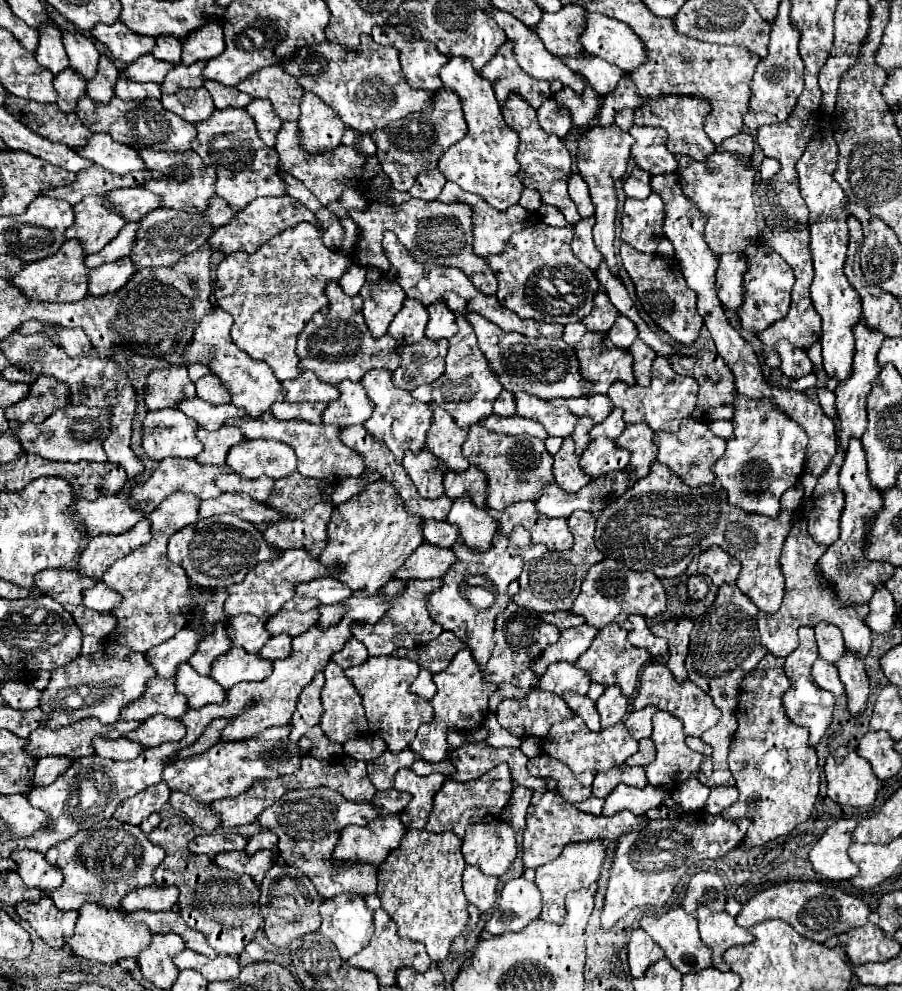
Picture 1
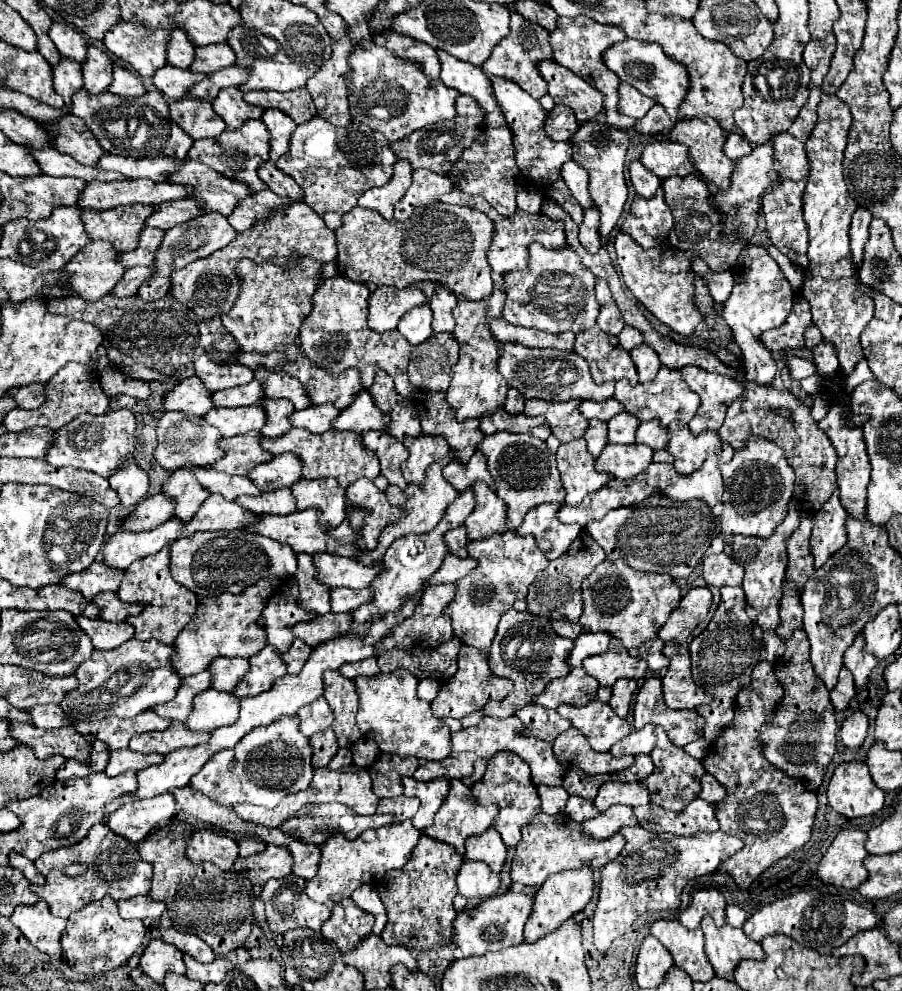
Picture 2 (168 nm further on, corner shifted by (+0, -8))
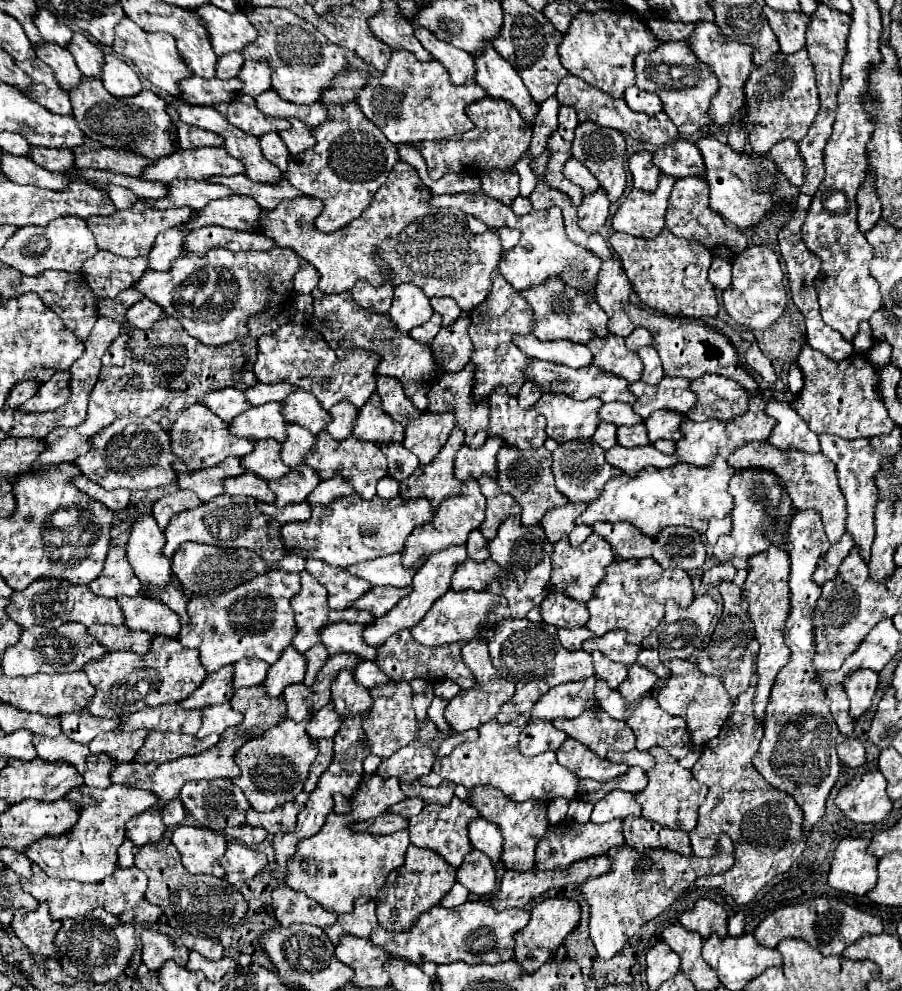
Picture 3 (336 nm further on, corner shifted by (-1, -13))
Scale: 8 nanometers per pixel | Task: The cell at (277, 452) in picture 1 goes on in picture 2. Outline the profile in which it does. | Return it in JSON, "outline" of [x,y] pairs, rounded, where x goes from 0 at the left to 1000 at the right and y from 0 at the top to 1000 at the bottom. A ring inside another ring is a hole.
{"outline":[[[322,456],[308,458],[308,460],[302,460],[302,464],[286,468],[273,480],[290,496],[293,494],[295,496],[297,494],[306,494],[306,492],[319,492],[330,482],[335,482],[335,478],[333,478],[333,464],[330,464],[330,460],[326,460]]]}

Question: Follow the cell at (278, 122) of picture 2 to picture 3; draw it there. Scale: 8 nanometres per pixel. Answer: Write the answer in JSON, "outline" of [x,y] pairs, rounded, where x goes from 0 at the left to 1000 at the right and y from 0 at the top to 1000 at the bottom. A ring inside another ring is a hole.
{"outline":[[[320,120],[320,124],[323,124],[323,130],[309,134],[314,138],[314,142],[318,144],[318,150],[325,156],[331,156],[331,154],[345,150],[349,146],[349,138],[345,134],[345,128],[329,122],[329,120]]]}

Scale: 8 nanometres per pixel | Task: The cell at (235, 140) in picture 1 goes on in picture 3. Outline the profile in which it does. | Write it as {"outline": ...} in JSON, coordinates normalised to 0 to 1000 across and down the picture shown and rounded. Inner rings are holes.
{"outline":[[[296,134],[289,138],[289,150],[294,160],[307,166],[314,174],[317,173],[319,164],[323,160],[323,154],[318,150],[318,146],[314,144],[314,140],[309,138],[309,134]]]}

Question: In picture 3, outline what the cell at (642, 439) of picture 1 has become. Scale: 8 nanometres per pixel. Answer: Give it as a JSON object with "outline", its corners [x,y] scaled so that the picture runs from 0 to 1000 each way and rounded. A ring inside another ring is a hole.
{"outline":[[[731,413],[731,415],[722,417],[720,423],[715,423],[715,431],[720,435],[722,447],[726,447],[728,443],[753,445],[757,441],[757,437],[755,437],[755,427],[757,425],[759,425],[759,421],[748,417],[748,415]]]}

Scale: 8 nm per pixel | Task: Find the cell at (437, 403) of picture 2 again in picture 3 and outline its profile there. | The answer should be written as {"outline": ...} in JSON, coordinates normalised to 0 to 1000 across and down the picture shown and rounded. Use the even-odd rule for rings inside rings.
{"outline":[[[520,366],[516,368],[516,372],[511,374],[502,374],[502,376],[493,376],[476,395],[476,411],[482,417],[491,417],[491,415],[502,415],[504,423],[507,423],[507,431],[511,431],[516,435],[516,447],[522,449],[524,453],[529,453],[531,449],[535,449],[535,445],[540,443],[540,431],[542,431],[542,407],[538,405],[527,405],[524,401],[524,388],[527,388],[527,368]]]}

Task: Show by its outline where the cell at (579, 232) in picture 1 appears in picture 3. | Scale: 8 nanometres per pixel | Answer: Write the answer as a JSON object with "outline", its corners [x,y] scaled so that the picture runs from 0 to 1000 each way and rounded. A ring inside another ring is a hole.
{"outline":[[[666,189],[662,193],[649,197],[642,207],[642,227],[646,227],[646,231],[651,231],[651,235],[666,233],[666,229],[671,227],[671,223],[675,219],[675,207],[677,207],[677,203],[673,201],[671,191],[666,191]]]}

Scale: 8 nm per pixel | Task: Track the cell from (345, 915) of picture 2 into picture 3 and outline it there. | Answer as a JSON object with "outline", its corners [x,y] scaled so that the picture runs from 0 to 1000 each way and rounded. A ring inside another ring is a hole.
{"outline":[[[398,905],[394,909],[394,915],[389,921],[376,923],[374,931],[367,935],[360,935],[360,943],[367,948],[369,954],[374,954],[376,946],[380,941],[394,943],[394,946],[409,946],[414,933],[418,933],[416,925],[416,909],[409,905]]]}

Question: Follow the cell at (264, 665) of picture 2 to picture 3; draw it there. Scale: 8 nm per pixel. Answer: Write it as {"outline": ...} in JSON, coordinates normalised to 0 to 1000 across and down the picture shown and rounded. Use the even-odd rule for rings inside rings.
{"outline":[[[320,651],[314,657],[314,661],[309,663],[309,667],[298,673],[298,679],[294,685],[296,699],[300,699],[300,703],[305,703],[305,699],[314,699],[314,695],[318,691],[336,689],[338,677],[340,677],[338,661],[331,659],[325,651]]]}

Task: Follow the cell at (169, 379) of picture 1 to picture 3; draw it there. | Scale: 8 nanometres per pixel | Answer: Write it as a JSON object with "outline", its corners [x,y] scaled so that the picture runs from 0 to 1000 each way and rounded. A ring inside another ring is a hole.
{"outline":[[[258,391],[243,393],[241,397],[229,397],[229,401],[221,405],[225,405],[225,409],[229,409],[238,419],[243,419],[252,427],[258,425],[269,415],[278,413],[278,407],[272,403],[272,399]]]}

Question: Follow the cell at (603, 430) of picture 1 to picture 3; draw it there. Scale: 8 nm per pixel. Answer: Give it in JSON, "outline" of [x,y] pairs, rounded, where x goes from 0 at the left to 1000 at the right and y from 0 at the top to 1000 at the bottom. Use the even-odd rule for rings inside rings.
{"outline":[[[713,427],[704,431],[686,431],[684,435],[684,447],[691,451],[708,451],[708,449],[720,449],[717,433]]]}

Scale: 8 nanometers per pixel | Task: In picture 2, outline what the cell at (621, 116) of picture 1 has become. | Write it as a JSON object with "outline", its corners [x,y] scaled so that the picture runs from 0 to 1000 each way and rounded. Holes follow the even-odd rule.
{"outline":[[[639,16],[636,18],[619,18],[619,26],[614,32],[610,32],[610,46],[612,46],[612,57],[614,61],[634,71],[636,75],[641,75],[643,79],[647,79],[652,85],[659,85],[659,89],[663,89],[670,95],[670,111],[672,111],[672,121],[674,125],[687,131],[698,131],[703,127],[705,121],[696,117],[687,117],[683,107],[685,107],[685,77],[681,77],[681,73],[676,73],[670,65],[667,65],[667,52],[672,50],[672,46],[692,40],[694,34],[685,28],[685,26],[676,26],[676,24],[663,24],[654,18],[647,16]]]}

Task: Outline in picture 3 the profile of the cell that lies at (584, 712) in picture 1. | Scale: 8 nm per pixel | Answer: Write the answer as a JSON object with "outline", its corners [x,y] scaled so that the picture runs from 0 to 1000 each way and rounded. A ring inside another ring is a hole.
{"outline":[[[657,713],[637,726],[615,726],[613,732],[629,740],[629,744],[640,746],[653,754],[664,764],[671,764],[673,758],[702,758],[704,742],[693,728],[682,728],[669,715]]]}

